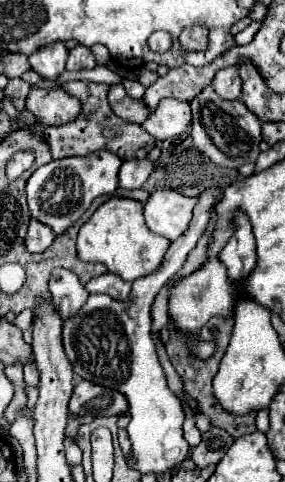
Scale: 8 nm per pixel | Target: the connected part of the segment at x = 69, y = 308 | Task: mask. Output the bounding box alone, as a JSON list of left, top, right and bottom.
[49,268,89,320]

